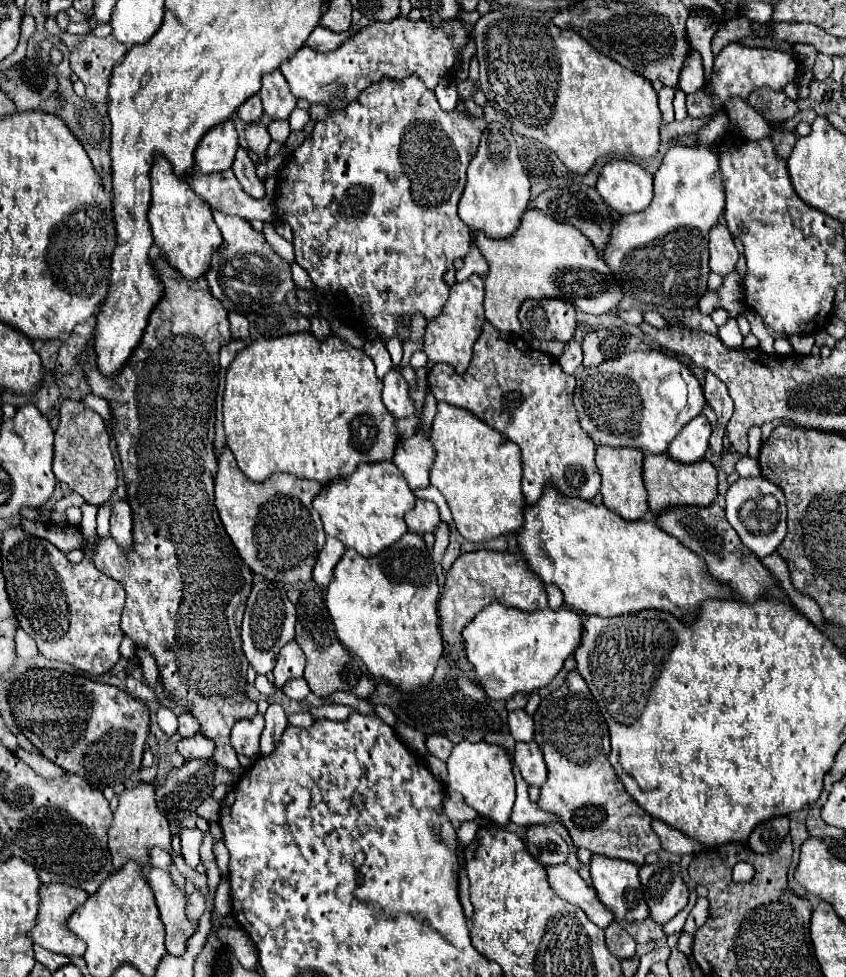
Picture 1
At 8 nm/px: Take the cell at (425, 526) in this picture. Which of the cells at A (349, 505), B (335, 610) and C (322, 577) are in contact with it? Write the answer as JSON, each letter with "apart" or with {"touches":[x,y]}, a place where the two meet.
{"A":{"touches":[407,513]},"B":{"touches":[415,533]},"C":"apart"}

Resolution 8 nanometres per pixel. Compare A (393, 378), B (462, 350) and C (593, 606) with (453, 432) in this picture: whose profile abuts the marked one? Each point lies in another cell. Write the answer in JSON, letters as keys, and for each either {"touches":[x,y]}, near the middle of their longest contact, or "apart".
{"A":"apart","B":"apart","C":{"touches":[524,521]}}

